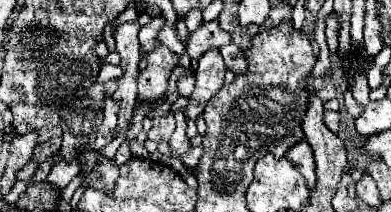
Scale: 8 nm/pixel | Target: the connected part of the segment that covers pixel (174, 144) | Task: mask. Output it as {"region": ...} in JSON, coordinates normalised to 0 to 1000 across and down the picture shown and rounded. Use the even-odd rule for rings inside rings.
{"region":[[[448,524],[448,561],[453,561],[453,608],[442,618],[442,637],[432,656],[432,693],[437,693],[437,741],[463,759],[463,731],[488,703],[488,656],[473,627],[473,608],[478,608],[473,533],[468,524]]]}

